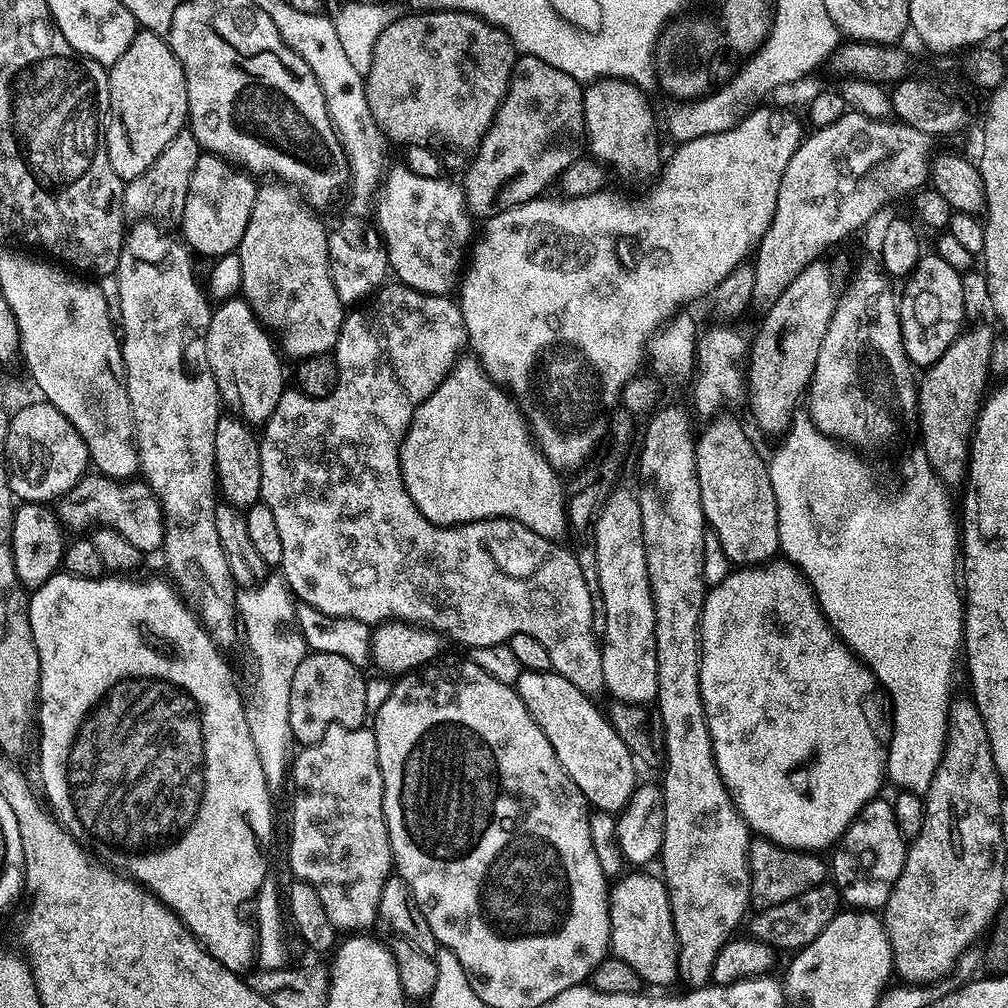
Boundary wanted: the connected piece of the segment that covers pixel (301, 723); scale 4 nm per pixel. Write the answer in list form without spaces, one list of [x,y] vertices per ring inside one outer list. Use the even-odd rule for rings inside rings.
[[[309,651],[298,664],[290,687],[290,730],[297,745],[318,742],[330,726],[365,727],[369,714],[366,702],[370,699],[365,673],[337,652]]]

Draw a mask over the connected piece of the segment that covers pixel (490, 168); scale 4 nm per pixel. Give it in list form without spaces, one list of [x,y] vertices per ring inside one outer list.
[[[517,55],[508,93],[498,106],[488,132],[467,161],[462,187],[469,213],[476,218],[497,216],[499,212],[543,197],[547,193],[544,191],[559,181],[563,171],[585,148],[581,81],[542,62],[542,58]]]

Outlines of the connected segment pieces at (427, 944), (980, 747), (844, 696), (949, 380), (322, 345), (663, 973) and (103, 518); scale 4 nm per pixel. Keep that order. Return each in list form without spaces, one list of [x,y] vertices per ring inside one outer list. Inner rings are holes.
[[[398,875],[389,876],[382,890],[374,932],[380,943],[386,945],[396,963],[398,978],[405,997],[409,1001],[427,1001],[434,990],[434,981],[438,979],[438,966],[436,965],[438,945],[422,910],[418,910],[410,894],[410,886],[406,886],[404,879]]]
[[[964,694],[951,701],[948,706],[948,733],[944,739],[944,753],[940,759],[938,770],[934,774],[934,778],[930,782],[924,802],[924,821],[922,822],[922,830],[917,836],[911,837],[908,844],[908,853],[906,854],[906,862],[902,866],[902,874],[898,874],[898,882],[894,882],[894,886],[890,890],[890,898],[884,903],[882,909],[882,919],[884,929],[888,935],[888,941],[892,947],[892,966],[897,977],[901,976],[903,983],[908,986],[927,986],[933,982],[940,982],[945,979],[951,968],[957,967],[960,955],[969,951],[973,947],[972,943],[976,939],[983,937],[985,933],[991,929],[996,913],[1000,910],[1000,905],[1005,903],[1004,896],[1004,848],[1006,841],[1002,838],[1002,826],[1000,825],[1000,805],[1002,797],[1000,797],[1002,785],[1000,775],[996,772],[994,766],[994,758],[990,750],[990,742],[986,734],[986,722],[982,718],[982,714],[978,710],[975,700],[971,695]]]
[[[773,558],[763,564],[737,567],[735,570],[729,571],[728,577],[724,579],[722,583],[713,584],[707,589],[704,598],[704,609],[700,615],[700,693],[702,694],[702,702],[704,703],[708,733],[712,739],[712,753],[716,759],[716,765],[718,766],[720,777],[726,786],[726,790],[732,795],[732,801],[736,804],[737,810],[740,811],[740,816],[748,823],[749,829],[751,829],[757,837],[765,840],[773,840],[774,843],[781,844],[783,848],[797,848],[800,852],[819,853],[821,851],[820,848],[825,848],[825,850],[831,849],[836,841],[843,836],[853,818],[855,818],[871,800],[877,799],[879,792],[876,791],[879,790],[880,783],[885,783],[886,780],[886,744],[883,739],[880,741],[880,736],[876,733],[876,728],[882,727],[883,724],[885,727],[886,704],[883,699],[878,698],[874,694],[870,694],[870,686],[874,686],[877,683],[876,675],[870,671],[868,665],[841,640],[840,636],[832,628],[830,621],[824,617],[824,611],[820,609],[820,603],[816,601],[816,594],[813,592],[812,586],[809,584],[807,578],[804,577],[804,573],[787,559]]]
[[[988,324],[961,331],[956,341],[919,377],[916,394],[918,429],[922,451],[936,477],[946,486],[965,483],[972,451],[972,433],[985,399],[984,387],[990,381],[990,346],[994,329]]]
[[[268,182],[272,184],[261,183],[256,189],[256,201],[254,202],[254,210],[250,210],[250,222],[246,222],[246,234],[242,238],[238,255],[242,262],[242,282],[240,283],[240,292],[243,299],[247,300],[250,307],[254,310],[257,320],[268,329],[269,333],[274,334],[278,341],[278,348],[285,357],[296,356],[295,358],[303,358],[306,356],[323,356],[331,353],[336,347],[336,339],[340,333],[340,327],[344,325],[346,315],[346,305],[339,300],[338,292],[332,281],[331,270],[328,267],[328,239],[329,229],[324,229],[324,224],[319,220],[317,213],[309,208],[299,195],[293,189],[289,188],[283,182]]]
[[[632,870],[623,875],[610,888],[610,930],[611,955],[625,960],[640,975],[641,981],[648,984],[677,983],[680,975],[676,931],[672,921],[672,911],[668,901],[668,887],[659,875],[647,876],[647,871]]]
[[[85,474],[65,496],[59,497],[58,519],[65,529],[73,528],[80,534],[83,528],[92,530],[99,525],[113,528],[126,542],[130,542],[142,554],[148,554],[164,543],[164,516],[156,496],[147,483],[132,484],[123,479],[112,479],[101,474]]]

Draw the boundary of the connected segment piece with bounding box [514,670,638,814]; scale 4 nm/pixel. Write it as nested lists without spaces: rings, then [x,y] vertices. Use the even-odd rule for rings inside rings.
[[[551,670],[545,672],[521,671],[514,685],[526,710],[546,734],[558,762],[582,790],[593,809],[619,813],[638,787],[637,761],[622,738],[612,729],[611,719],[595,708],[593,697],[588,696],[574,682]]]

